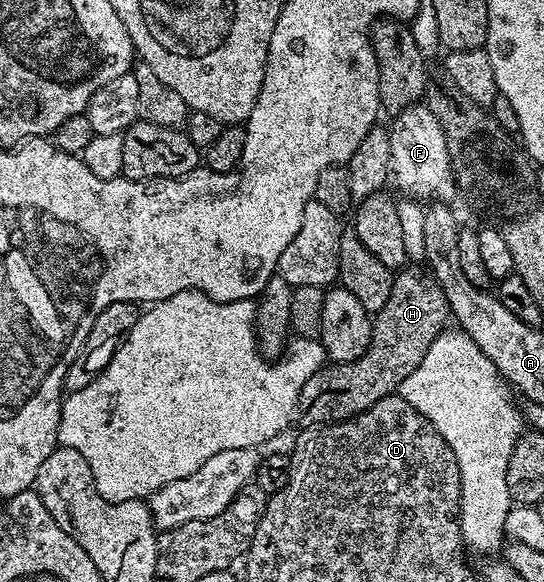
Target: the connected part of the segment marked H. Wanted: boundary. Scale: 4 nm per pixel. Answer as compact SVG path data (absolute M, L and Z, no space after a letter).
M401 270L394 275L391 295L387 297L387 306L383 306L383 310L375 313L375 319L372 321L373 338L365 353L357 359L361 366L355 370L352 367L351 370L341 370L343 386L349 388L351 396L359 398L359 411L361 412L375 406L375 402L379 402L385 396L394 395L400 389L403 378L407 378L407 374L411 374L411 370L415 370L415 366L423 362L423 354L427 354L431 342L435 342L437 335L446 327L445 319L447 321L450 319L451 313L447 298L432 275L420 276L417 272L409 271Z

